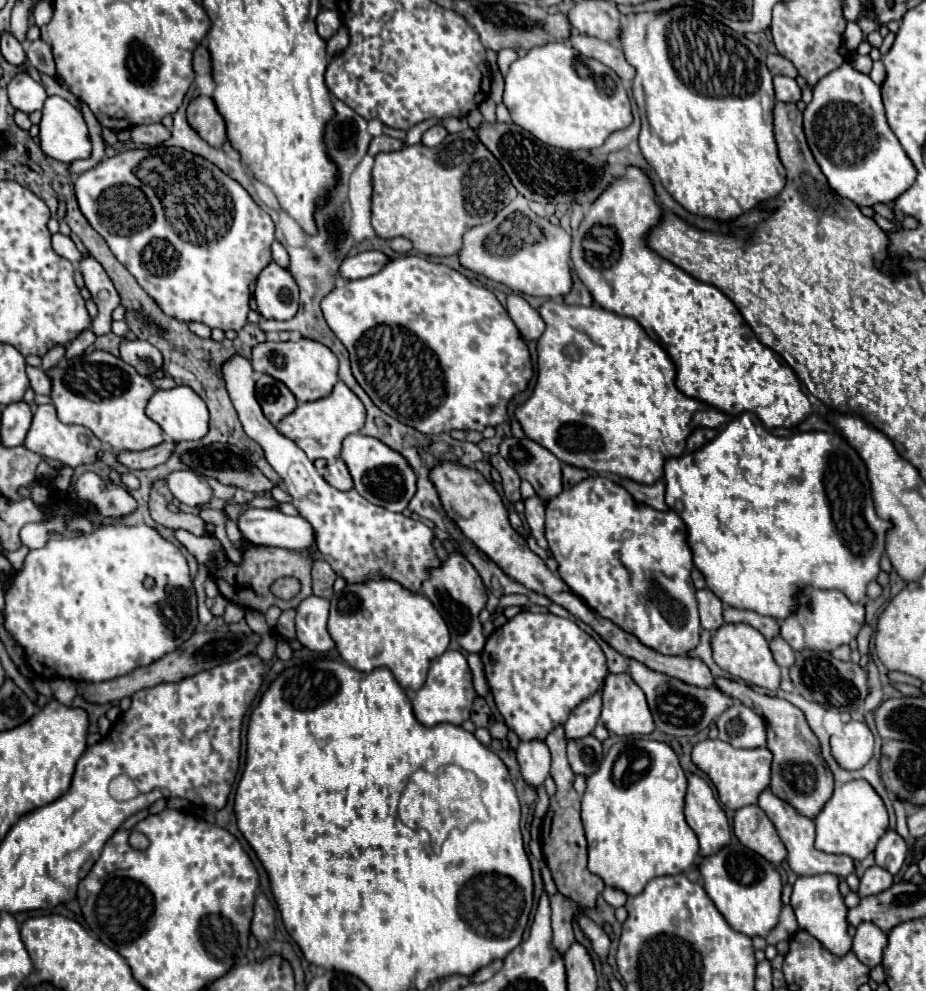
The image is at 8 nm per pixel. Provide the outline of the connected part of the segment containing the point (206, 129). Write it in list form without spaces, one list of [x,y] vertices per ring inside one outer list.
[[[198,96],[188,106],[188,122],[214,148],[226,142],[226,122],[210,96]]]

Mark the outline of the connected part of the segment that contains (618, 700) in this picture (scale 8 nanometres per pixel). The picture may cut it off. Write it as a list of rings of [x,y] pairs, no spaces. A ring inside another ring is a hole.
[[[608,674],[604,680],[602,700],[604,706],[602,706],[600,722],[608,728],[608,732],[614,732],[618,736],[630,736],[630,734],[650,734],[654,730],[654,720],[648,710],[644,692],[630,678],[630,674]]]

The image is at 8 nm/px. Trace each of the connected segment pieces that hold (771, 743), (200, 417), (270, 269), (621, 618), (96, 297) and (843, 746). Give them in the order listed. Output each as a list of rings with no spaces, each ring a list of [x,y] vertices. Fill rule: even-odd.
[[[716,678],[716,686],[722,692],[730,694],[732,698],[742,700],[742,704],[750,706],[752,710],[756,710],[766,718],[768,748],[774,754],[770,790],[780,800],[788,802],[796,812],[804,814],[806,818],[816,818],[816,814],[820,814],[820,810],[832,796],[834,776],[820,754],[820,742],[816,742],[816,734],[812,734],[812,730],[808,730],[808,722],[804,722],[804,714],[800,714],[800,710],[796,710],[796,706],[792,706],[790,702],[758,694],[748,684],[740,684],[736,680]]]
[[[190,386],[156,390],[146,406],[152,418],[174,442],[200,440],[208,434],[208,408]]]
[[[274,260],[258,274],[254,296],[264,318],[290,320],[298,310],[298,286],[292,274]]]
[[[590,476],[546,502],[544,536],[558,562],[560,578],[602,618],[612,620],[624,632],[636,636],[644,646],[660,654],[686,654],[698,646],[700,618],[694,598],[696,588],[690,578],[694,566],[692,550],[688,546],[686,526],[676,512],[652,510],[636,502],[632,494],[612,478]]]
[[[88,256],[80,262],[80,270],[86,282],[86,288],[92,294],[94,304],[98,306],[98,314],[92,320],[92,332],[96,336],[108,334],[110,324],[112,324],[112,312],[116,306],[120,306],[120,294],[116,294],[116,288],[112,286],[112,280],[108,278],[104,266],[96,262],[96,258]]]
[[[850,720],[842,732],[830,738],[832,756],[846,770],[858,770],[868,764],[874,754],[874,736],[864,722]]]

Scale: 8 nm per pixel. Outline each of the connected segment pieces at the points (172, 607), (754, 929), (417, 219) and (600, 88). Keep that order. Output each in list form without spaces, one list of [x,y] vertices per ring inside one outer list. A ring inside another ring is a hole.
[[[114,524],[114,526],[98,526],[94,534],[90,536],[80,536],[80,538],[50,538],[46,542],[44,548],[40,550],[30,550],[30,554],[26,556],[24,568],[20,574],[16,574],[12,588],[6,594],[6,628],[12,632],[14,640],[24,648],[26,652],[26,660],[28,664],[34,668],[34,672],[42,678],[52,678],[52,676],[68,676],[76,682],[102,682],[102,680],[112,680],[118,676],[124,676],[128,672],[132,672],[134,668],[140,666],[148,666],[154,660],[162,658],[164,654],[176,650],[180,644],[184,644],[196,630],[198,626],[198,612],[196,612],[196,592],[192,586],[192,578],[188,572],[188,564],[186,558],[180,554],[180,550],[172,544],[166,542],[154,528],[148,528],[144,524],[138,526],[122,526],[122,524]],[[152,578],[154,586],[146,588],[144,580]]]
[[[732,840],[716,854],[700,860],[700,874],[704,880],[704,890],[736,932],[742,932],[750,938],[766,938],[766,934],[776,926],[778,914],[782,910],[782,882],[778,870],[772,868],[772,864],[764,860],[760,854],[748,850],[738,840]]]
[[[472,128],[458,134],[448,134],[444,142],[434,148],[416,144],[398,152],[382,152],[374,158],[372,178],[371,223],[376,235],[380,238],[404,236],[412,242],[416,252],[426,256],[458,254],[462,250],[462,236],[466,230],[490,222],[518,196],[496,156],[480,142],[476,130]]]
[[[562,42],[532,48],[510,66],[504,104],[514,124],[522,126],[544,144],[562,150],[600,148],[612,132],[632,124],[630,98],[620,76],[602,62]]]

